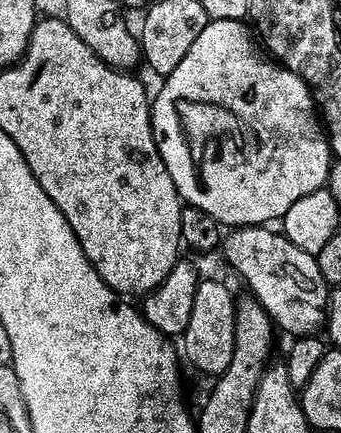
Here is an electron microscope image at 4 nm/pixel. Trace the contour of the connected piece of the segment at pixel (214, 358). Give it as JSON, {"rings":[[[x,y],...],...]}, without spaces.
{"rings":[[[200,278],[197,293],[193,296],[193,313],[181,337],[181,355],[186,362],[188,359],[197,370],[210,377],[225,373],[225,369],[229,369],[229,361],[233,361],[236,302],[236,296],[231,296],[230,289],[221,280]]]}

